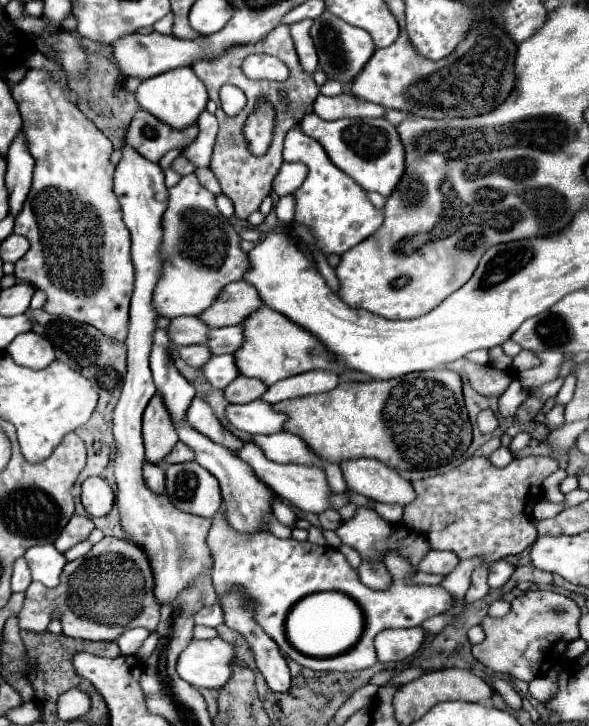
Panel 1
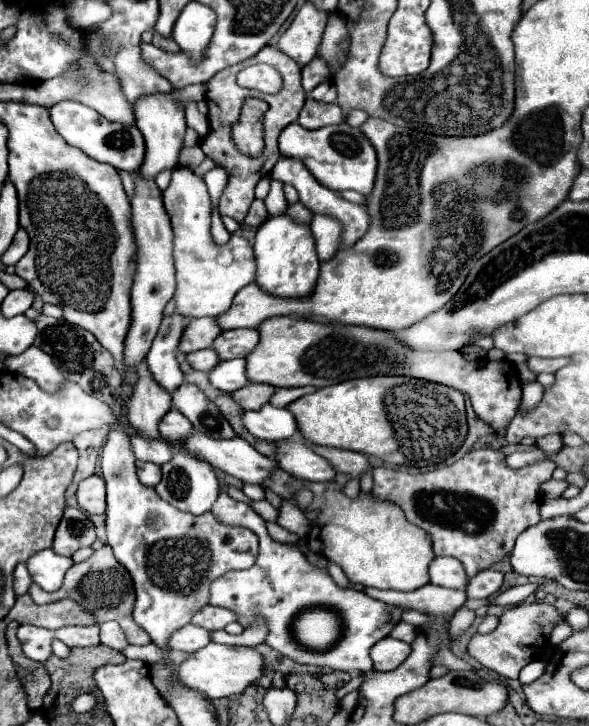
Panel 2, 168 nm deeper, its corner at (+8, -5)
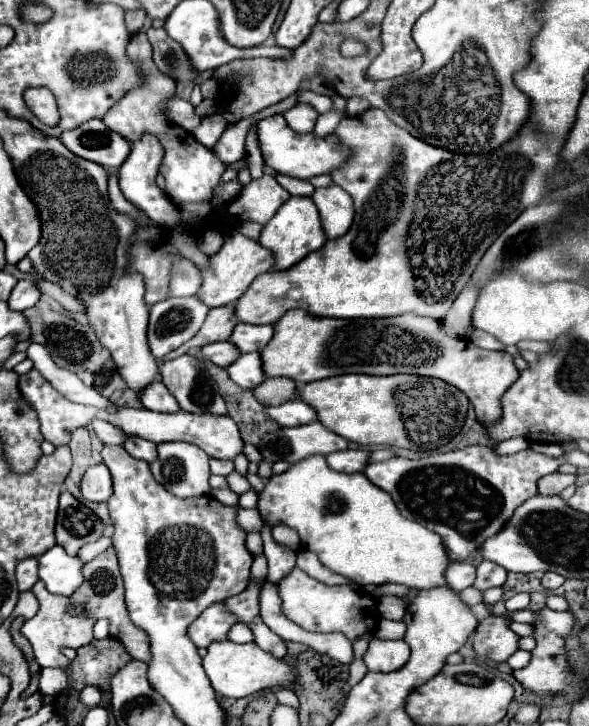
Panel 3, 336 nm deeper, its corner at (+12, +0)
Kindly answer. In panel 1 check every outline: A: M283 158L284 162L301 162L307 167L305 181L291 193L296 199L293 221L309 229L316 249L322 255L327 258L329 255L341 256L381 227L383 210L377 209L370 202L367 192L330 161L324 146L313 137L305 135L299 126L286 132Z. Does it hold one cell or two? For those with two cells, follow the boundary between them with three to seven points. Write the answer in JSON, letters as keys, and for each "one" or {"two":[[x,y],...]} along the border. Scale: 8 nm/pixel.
{"A":"one"}

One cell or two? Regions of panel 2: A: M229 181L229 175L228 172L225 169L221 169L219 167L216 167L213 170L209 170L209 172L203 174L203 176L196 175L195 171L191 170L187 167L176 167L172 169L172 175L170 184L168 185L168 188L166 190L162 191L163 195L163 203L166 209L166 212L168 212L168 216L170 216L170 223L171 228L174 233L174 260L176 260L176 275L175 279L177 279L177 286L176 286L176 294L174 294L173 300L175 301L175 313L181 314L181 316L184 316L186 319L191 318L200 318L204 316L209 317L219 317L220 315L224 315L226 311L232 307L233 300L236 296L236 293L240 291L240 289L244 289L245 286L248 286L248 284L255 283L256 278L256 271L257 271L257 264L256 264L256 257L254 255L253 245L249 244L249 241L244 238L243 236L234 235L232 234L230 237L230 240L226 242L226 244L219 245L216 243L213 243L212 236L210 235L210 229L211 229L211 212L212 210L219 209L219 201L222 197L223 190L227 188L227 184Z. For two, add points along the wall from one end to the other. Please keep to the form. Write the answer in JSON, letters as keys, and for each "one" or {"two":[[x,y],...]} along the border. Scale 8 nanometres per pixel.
{"A":{"two":[[203,176],[203,181],[214,207]]}}

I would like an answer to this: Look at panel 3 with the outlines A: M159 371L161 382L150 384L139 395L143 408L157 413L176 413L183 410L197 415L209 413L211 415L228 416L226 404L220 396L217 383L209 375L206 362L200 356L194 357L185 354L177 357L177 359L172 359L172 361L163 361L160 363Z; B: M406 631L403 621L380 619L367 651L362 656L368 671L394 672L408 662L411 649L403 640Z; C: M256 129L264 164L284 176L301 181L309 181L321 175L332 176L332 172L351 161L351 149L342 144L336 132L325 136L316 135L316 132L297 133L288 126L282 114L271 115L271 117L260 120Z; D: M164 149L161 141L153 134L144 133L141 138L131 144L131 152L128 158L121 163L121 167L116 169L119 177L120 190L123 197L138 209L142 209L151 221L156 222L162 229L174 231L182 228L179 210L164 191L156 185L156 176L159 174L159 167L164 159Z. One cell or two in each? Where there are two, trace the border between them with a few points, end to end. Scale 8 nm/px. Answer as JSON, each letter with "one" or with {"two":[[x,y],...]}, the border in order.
{"A":{"two":[[161,381],[172,395],[181,409]]},"B":{"two":[[374,635],[386,639],[402,640]]},"C":"one","D":"one"}

